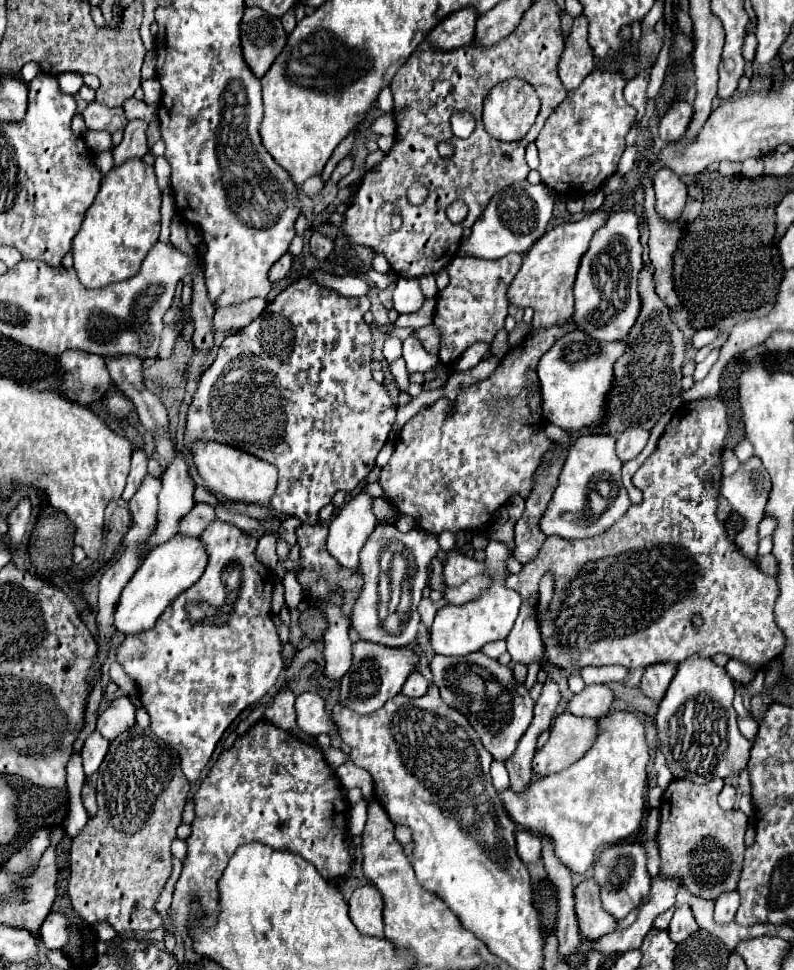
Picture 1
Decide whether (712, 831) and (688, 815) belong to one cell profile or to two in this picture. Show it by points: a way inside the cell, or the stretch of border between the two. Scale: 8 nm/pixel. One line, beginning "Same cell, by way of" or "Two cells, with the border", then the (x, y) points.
Same cell, by way of (705, 815)

